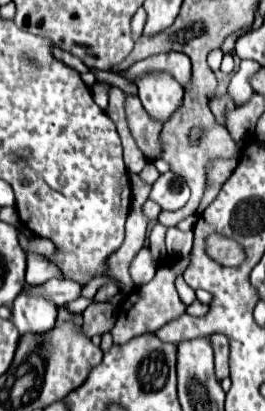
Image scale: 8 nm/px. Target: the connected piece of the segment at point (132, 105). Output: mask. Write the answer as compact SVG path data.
M127 95L125 101L125 115L127 115L127 125L131 129L131 135L139 149L143 151L147 161L159 159L163 153L161 143L159 143L159 133L161 133L161 123L155 121L141 105L137 95Z

